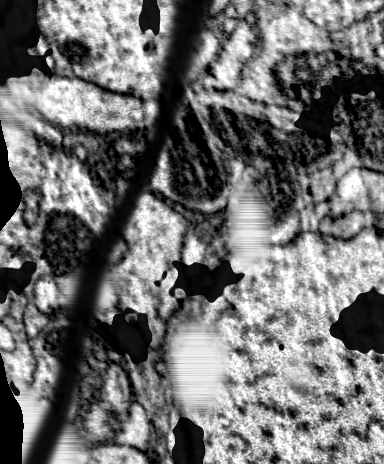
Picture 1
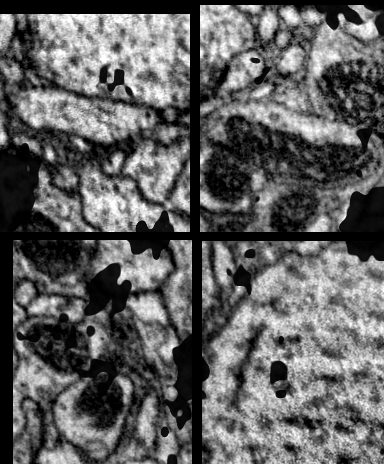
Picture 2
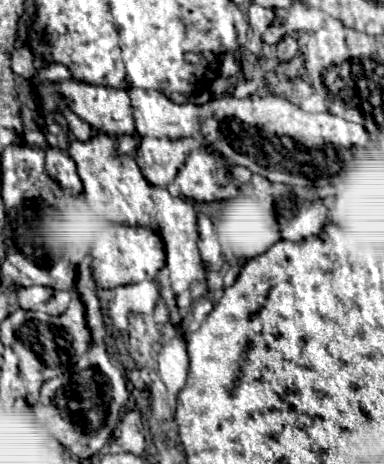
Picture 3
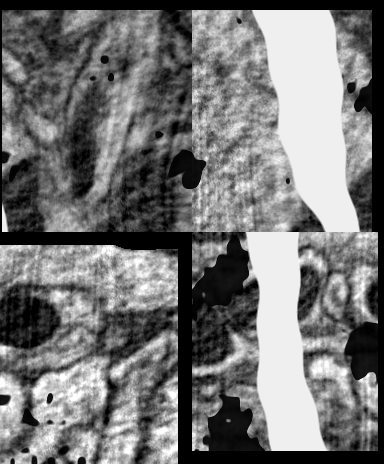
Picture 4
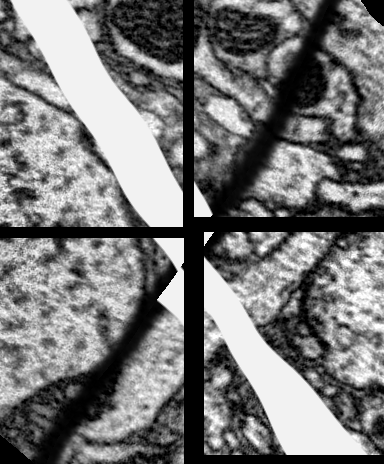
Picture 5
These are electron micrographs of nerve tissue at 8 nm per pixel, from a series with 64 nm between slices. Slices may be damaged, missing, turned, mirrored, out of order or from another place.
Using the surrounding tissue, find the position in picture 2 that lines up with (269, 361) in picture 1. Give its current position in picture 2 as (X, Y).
(301, 376)

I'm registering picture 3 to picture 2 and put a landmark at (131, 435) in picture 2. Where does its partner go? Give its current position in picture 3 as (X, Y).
(119, 428)

